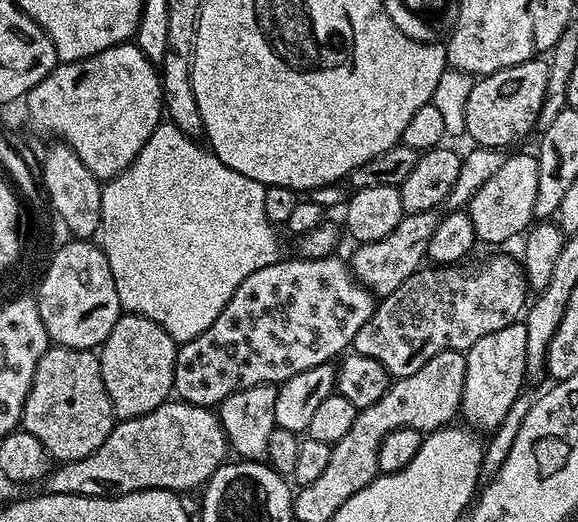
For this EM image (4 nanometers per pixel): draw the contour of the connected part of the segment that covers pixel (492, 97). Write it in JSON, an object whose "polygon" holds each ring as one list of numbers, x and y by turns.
{"polygon":[[535,59,516,63,512,67,497,69,495,73,487,73,481,79,475,80,472,95,468,95,468,111,464,111,467,138,474,140,473,144,487,149,502,149,530,132,535,132,540,107,544,107,544,91,548,88,548,64,545,60]]}

